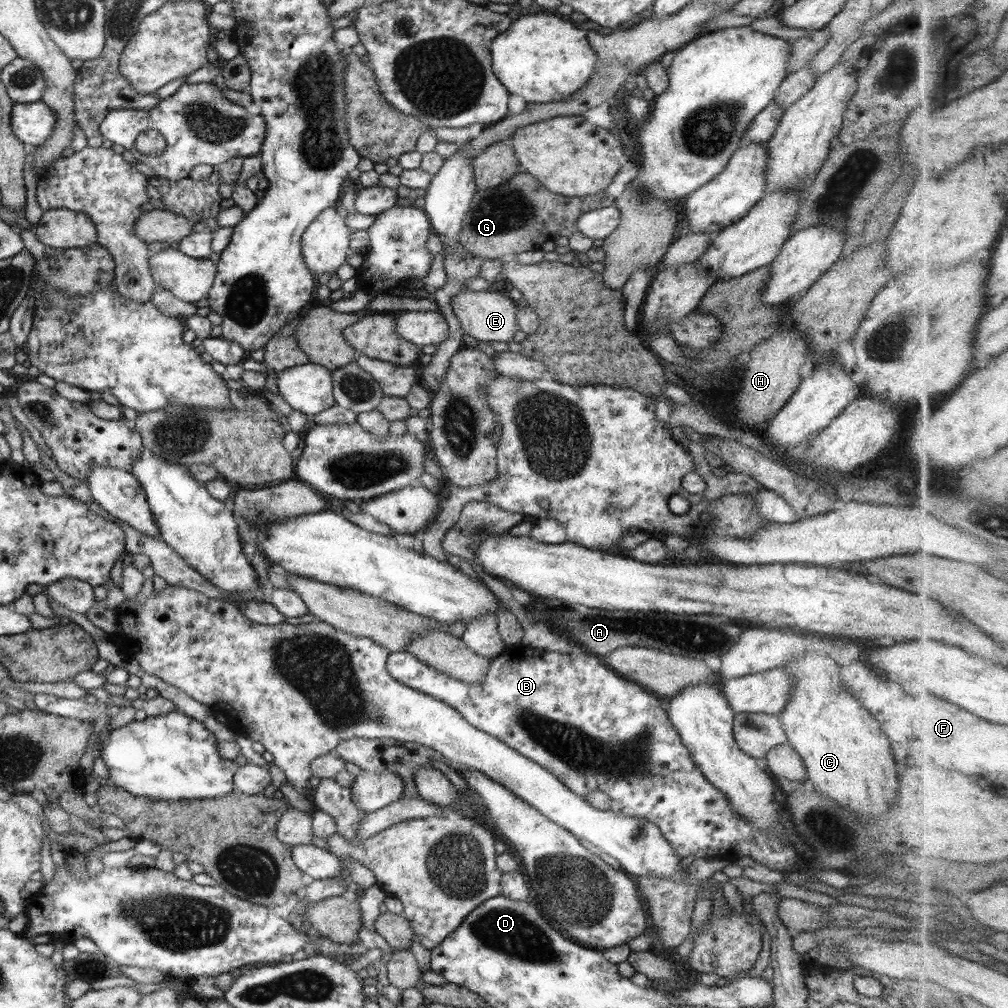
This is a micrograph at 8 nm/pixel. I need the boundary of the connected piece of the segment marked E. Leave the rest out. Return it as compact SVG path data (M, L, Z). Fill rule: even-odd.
M467 287L461 290L453 299L452 306L468 341L509 342L519 329L517 327L517 305L506 293L503 287L493 290L472 290Z

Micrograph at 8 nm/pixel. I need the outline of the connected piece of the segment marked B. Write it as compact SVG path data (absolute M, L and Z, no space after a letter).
M522 643L513 646L506 646L504 651L498 657L490 658L491 663L489 671L483 678L483 682L478 684L465 684L460 682L427 664L418 660L408 652L390 653L386 661L386 668L388 674L395 678L398 682L405 684L410 688L416 689L418 692L433 696L436 700L440 700L443 704L448 704L452 709L471 724L474 728L484 731L486 734L493 736L507 744L510 748L519 752L522 756L528 757L530 760L536 762L541 767L549 770L556 778L559 778L572 792L578 796L585 797L593 790L601 790L605 792L611 800L611 811L621 813L626 816L632 816L647 820L654 823L662 833L662 836L672 845L672 849L676 851L680 859L690 861L698 858L716 857L727 858L729 861L735 861L743 856L752 858L758 865L764 865L770 870L778 870L782 873L796 870L798 864L798 854L796 849L783 844L774 835L766 831L753 827L741 814L738 814L730 804L729 798L720 790L718 790L706 777L703 772L696 766L693 758L690 756L689 750L681 741L681 736L677 733L672 722L668 719L668 712L666 710L665 699L655 695L651 691L644 689L638 683L628 681L619 674L616 674L612 669L608 668L600 658L594 657L582 651L578 655L562 654L558 652L544 651L543 649L526 648Z

